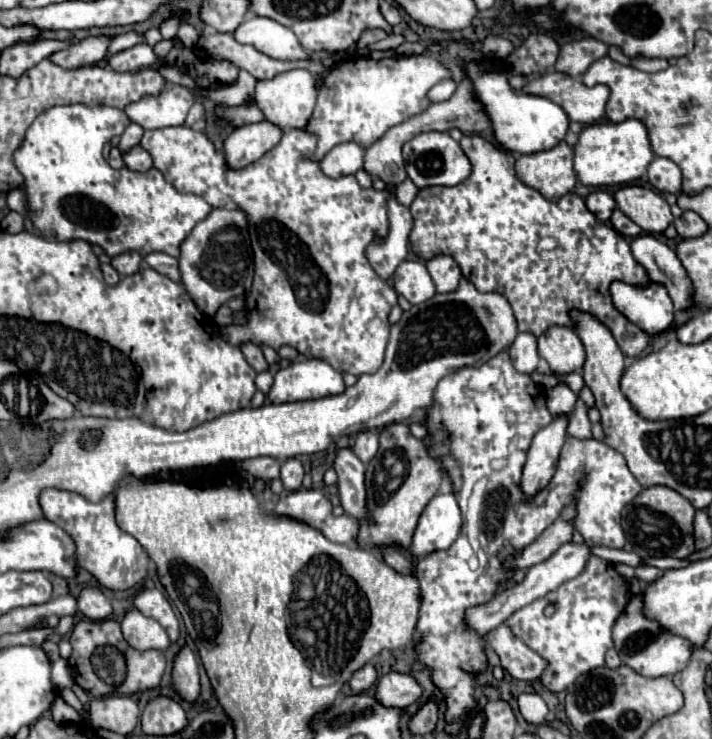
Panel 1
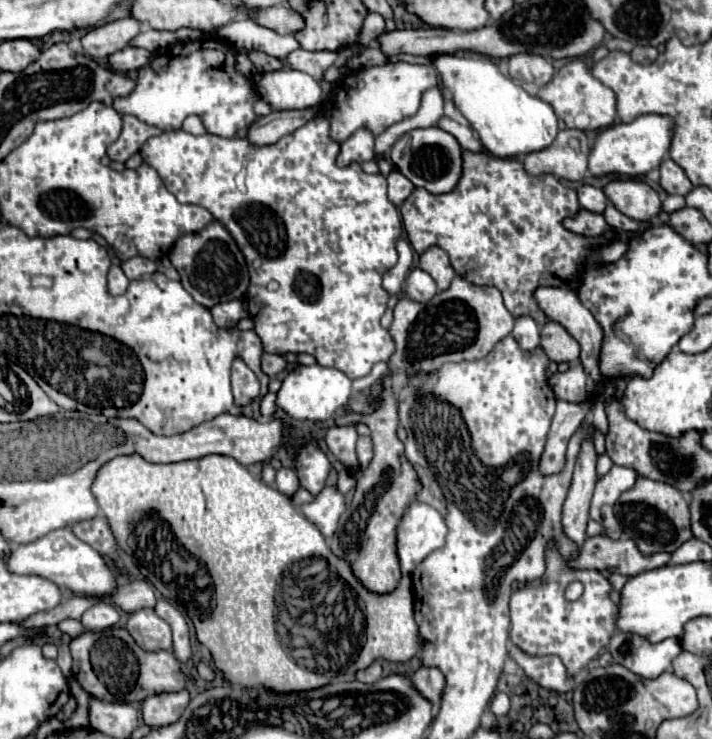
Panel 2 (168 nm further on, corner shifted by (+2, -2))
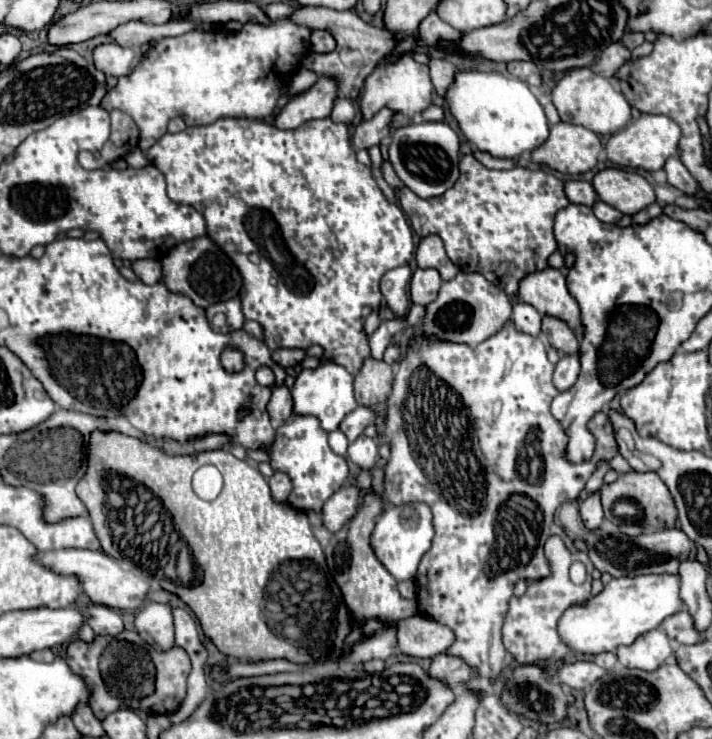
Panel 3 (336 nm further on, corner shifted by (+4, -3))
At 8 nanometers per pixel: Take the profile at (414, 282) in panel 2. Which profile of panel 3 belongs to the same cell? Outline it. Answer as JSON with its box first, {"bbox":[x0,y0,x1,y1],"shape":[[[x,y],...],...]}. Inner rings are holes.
{"bbox":[411,268,443,306],"shape":[[[417,268],[411,278],[413,304],[423,304],[423,306],[431,304],[431,300],[435,300],[435,296],[439,294],[441,284],[443,284],[443,280],[435,268],[425,268],[425,270]]]}

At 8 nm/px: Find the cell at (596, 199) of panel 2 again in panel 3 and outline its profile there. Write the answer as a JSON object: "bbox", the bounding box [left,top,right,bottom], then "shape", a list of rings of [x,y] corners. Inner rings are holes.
{"bbox":[565,180,597,206],"shape":[[[569,180],[565,182],[565,194],[569,198],[569,202],[573,204],[583,204],[583,206],[593,206],[593,202],[597,200],[597,194],[593,190],[593,186],[585,180]]]}

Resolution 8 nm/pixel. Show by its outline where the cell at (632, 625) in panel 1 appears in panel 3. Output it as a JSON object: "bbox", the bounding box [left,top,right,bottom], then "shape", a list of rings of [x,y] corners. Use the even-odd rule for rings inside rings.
{"bbox":[617,628,673,670],"shape":[[[661,628],[647,632],[647,636],[639,636],[629,646],[619,646],[617,656],[619,662],[627,668],[641,668],[641,670],[657,670],[669,656],[673,654],[667,634]]]}

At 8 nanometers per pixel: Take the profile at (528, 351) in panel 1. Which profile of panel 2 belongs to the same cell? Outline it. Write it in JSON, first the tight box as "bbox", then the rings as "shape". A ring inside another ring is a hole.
{"bbox":[513,317,541,351],"shape":[[[519,317],[515,319],[513,337],[517,339],[521,351],[535,351],[541,341],[541,329],[531,317]]]}

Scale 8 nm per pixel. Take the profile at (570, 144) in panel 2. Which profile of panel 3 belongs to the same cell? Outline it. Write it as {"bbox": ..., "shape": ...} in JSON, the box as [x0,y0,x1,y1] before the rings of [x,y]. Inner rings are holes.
{"bbox":[533,122,603,174],"shape":[[[557,122],[549,126],[549,138],[533,150],[533,162],[567,174],[583,174],[597,166],[603,146],[595,132]]]}

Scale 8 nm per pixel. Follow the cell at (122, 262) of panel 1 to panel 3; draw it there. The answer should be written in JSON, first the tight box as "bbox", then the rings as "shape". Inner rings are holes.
{"bbox":[133,260,161,284],"shape":[[[135,260],[133,262],[133,272],[141,278],[145,284],[157,284],[161,280],[161,264],[159,260]]]}

